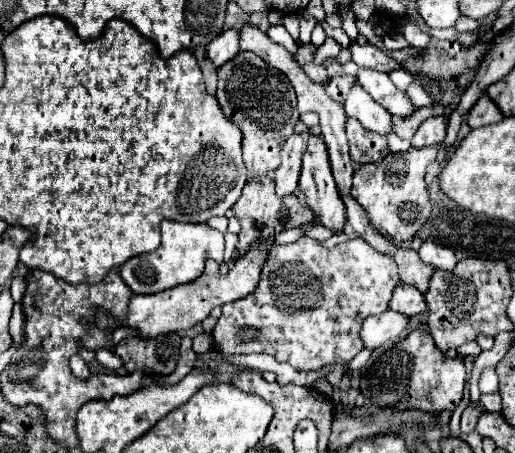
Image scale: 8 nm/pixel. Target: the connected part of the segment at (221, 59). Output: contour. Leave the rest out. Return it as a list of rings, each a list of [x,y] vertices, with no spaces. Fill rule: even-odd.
[[[224,30],[220,36],[216,36],[216,40],[212,40],[212,44],[208,44],[206,54],[212,60],[212,64],[216,68],[224,66],[226,62],[230,62],[234,56],[240,54],[238,48],[238,32],[236,30]]]

